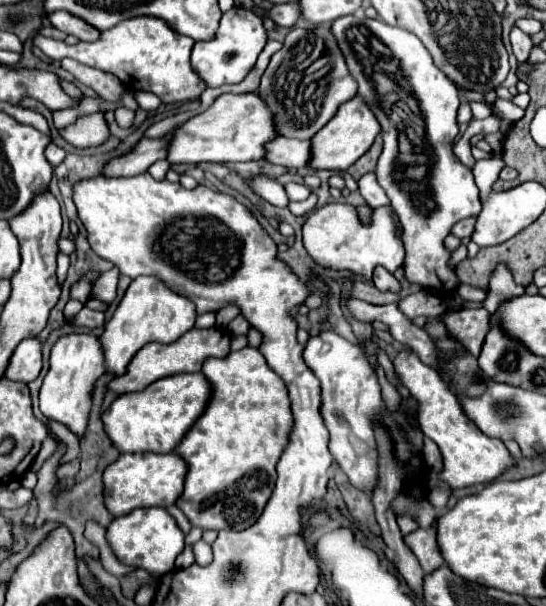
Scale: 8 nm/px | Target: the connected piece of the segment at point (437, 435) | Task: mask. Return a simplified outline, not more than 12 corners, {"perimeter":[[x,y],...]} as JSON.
{"perimeter":[[413,351],[393,365],[441,449],[433,483],[485,485],[515,465]]}

